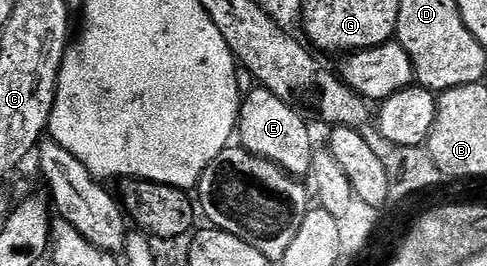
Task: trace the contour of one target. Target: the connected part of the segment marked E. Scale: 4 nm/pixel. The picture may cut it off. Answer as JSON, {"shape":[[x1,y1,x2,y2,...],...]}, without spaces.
{"shape":[[255,86,255,91,245,92,238,108,236,139,261,159,267,159,283,171,295,177,311,174,316,144,310,140,310,127,298,111,290,108,263,86]]}

